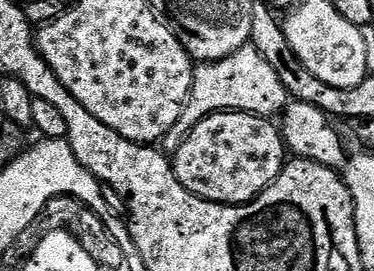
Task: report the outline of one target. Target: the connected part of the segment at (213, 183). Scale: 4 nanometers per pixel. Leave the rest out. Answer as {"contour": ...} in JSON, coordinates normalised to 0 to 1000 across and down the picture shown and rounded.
{"contour":[[[594,413],[519,469],[457,594],[479,679],[500,708],[556,745],[647,760],[687,731],[749,649],[767,594],[767,542],[749,476],[717,432]]]}

